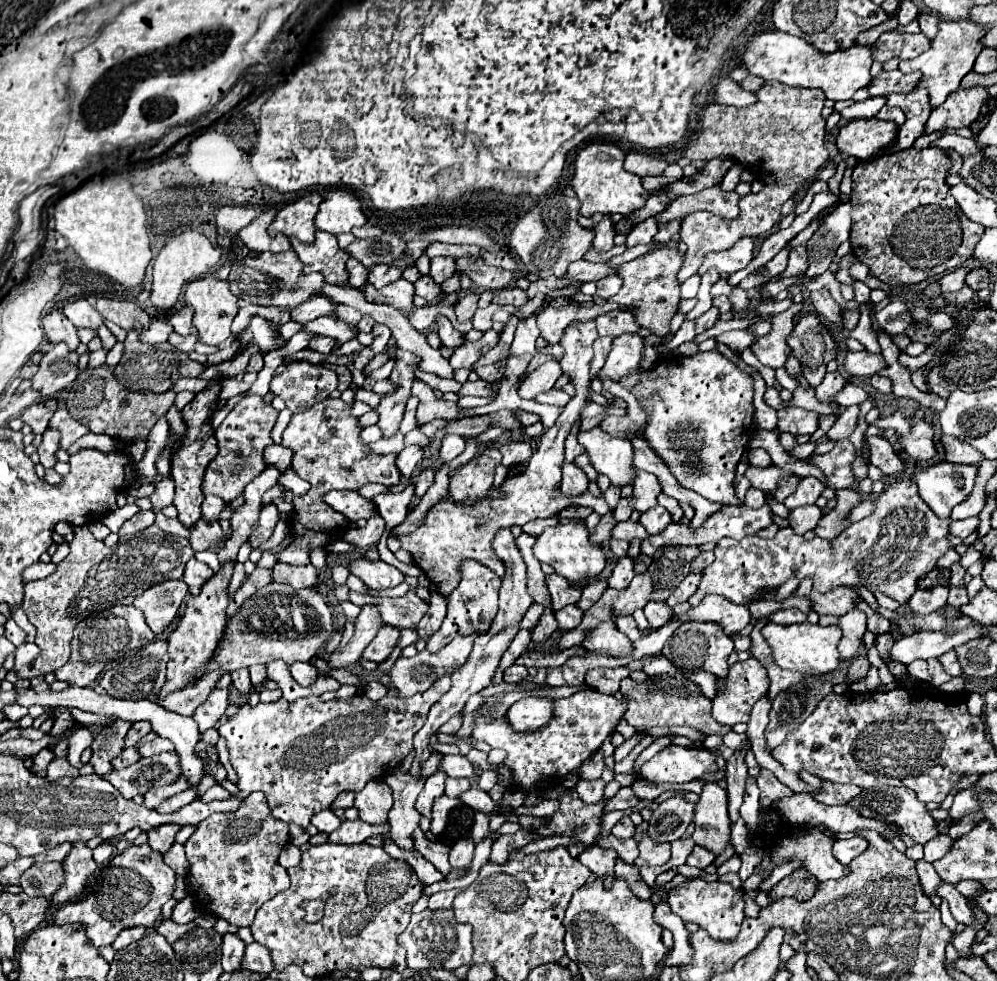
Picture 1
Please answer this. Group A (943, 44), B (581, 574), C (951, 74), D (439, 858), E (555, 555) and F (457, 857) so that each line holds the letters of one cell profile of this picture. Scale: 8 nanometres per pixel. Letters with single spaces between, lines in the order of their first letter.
A C
B E
D
F

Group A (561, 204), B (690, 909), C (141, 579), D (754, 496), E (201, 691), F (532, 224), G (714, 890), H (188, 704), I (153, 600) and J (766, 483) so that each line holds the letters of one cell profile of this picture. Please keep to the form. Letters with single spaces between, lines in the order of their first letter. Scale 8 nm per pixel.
A F
B G
C
D
E H
I
J

